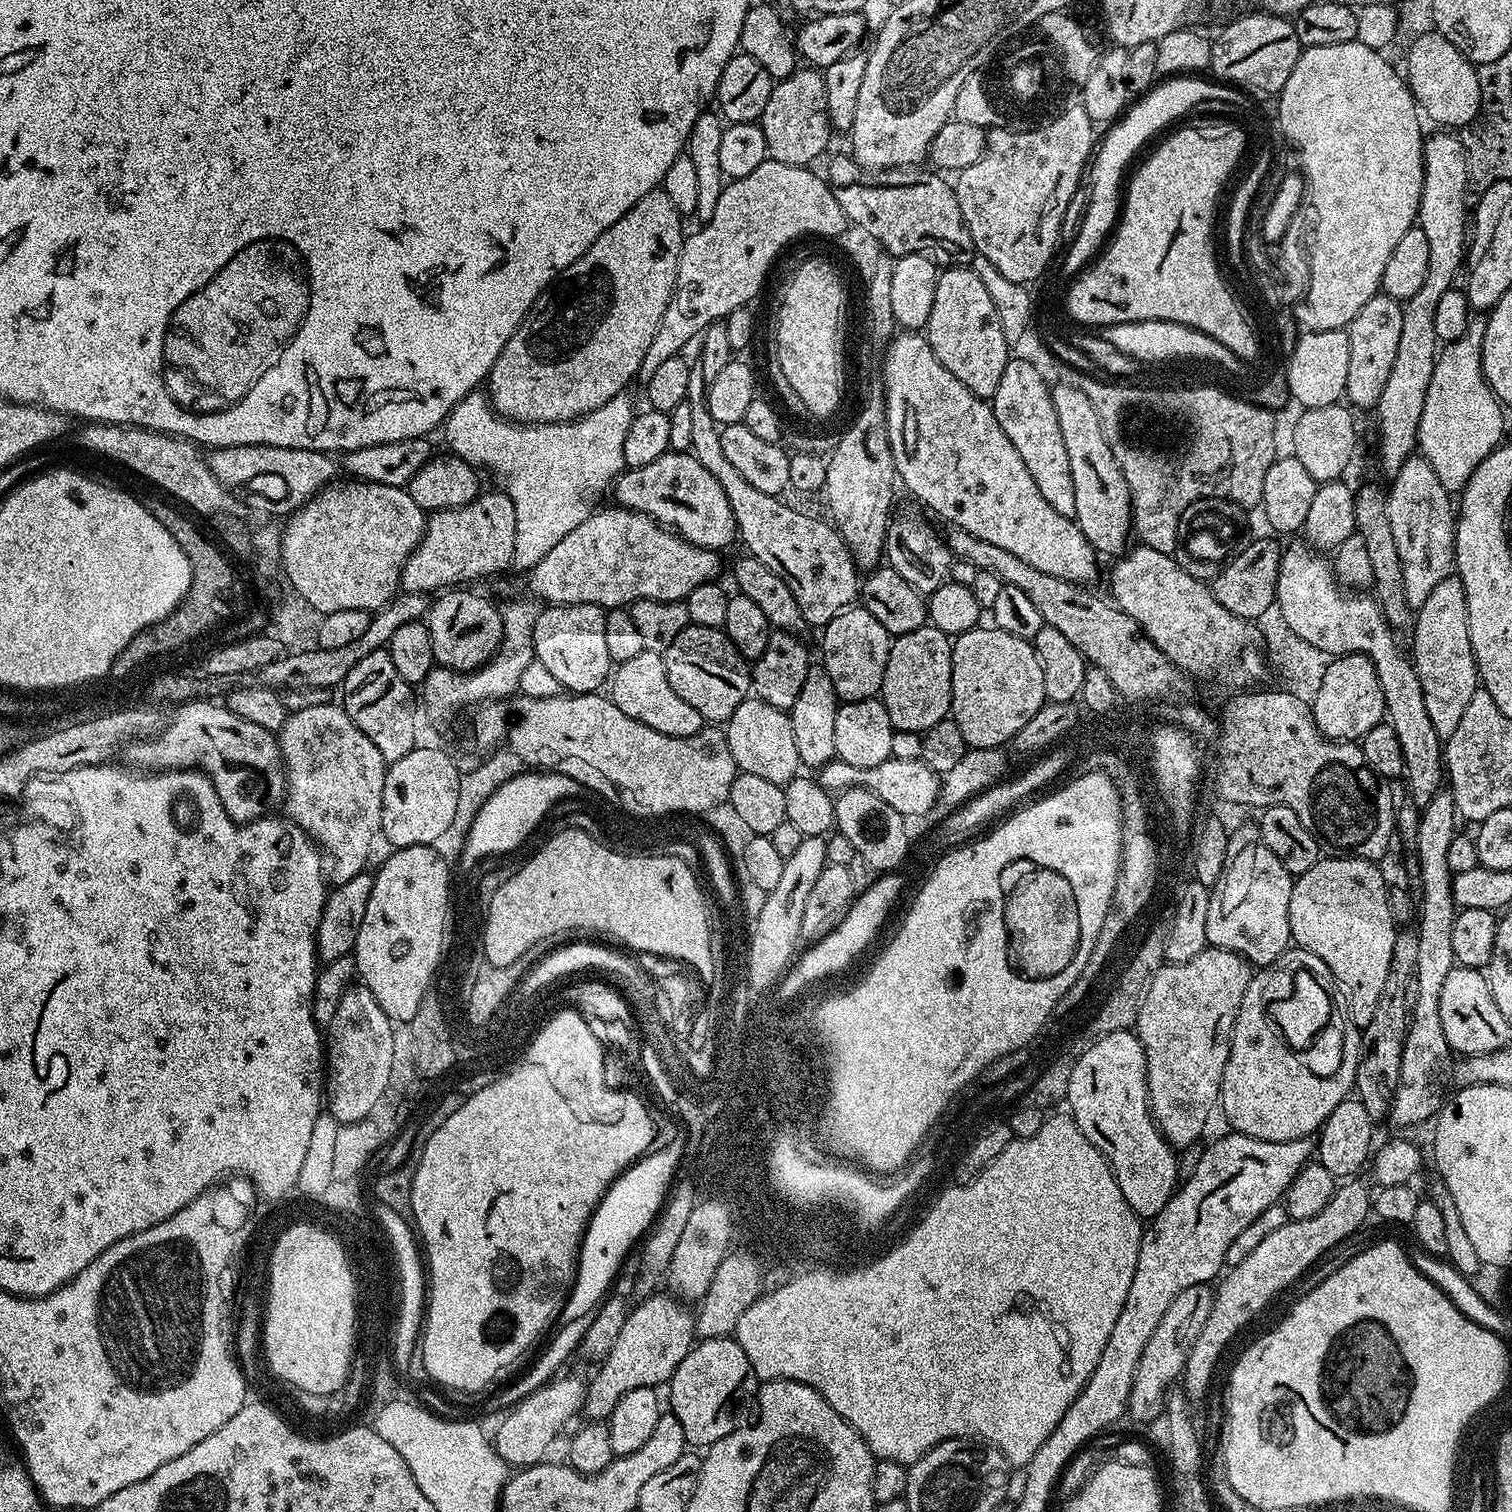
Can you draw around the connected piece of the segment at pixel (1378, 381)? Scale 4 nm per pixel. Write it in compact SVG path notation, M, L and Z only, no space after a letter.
M1377 294L1358 310L1352 323L1348 325L1350 338L1350 370L1346 373L1346 400L1353 409L1375 409L1382 398L1382 389L1390 378L1390 369L1398 351L1398 337L1402 335L1401 301L1383 294Z

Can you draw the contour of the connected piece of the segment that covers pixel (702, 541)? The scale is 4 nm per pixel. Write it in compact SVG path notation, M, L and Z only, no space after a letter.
M669 450L662 454L662 458L654 458L650 466L621 472L616 477L615 492L615 503L619 507L646 514L699 548L724 550L732 539L737 539L736 518L726 498L726 490L718 486L718 478L714 478L691 451Z

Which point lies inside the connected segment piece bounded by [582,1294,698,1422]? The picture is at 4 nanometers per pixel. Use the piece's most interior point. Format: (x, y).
(657, 1334)

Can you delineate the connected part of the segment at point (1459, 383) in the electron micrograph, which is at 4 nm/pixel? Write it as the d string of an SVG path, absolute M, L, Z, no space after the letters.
M1469 319L1466 334L1462 334L1462 338L1458 338L1452 344L1444 344L1439 349L1434 374L1430 378L1430 390L1426 390L1426 406L1422 406L1422 422L1418 426L1416 435L1418 452L1426 462L1430 462L1434 474L1438 474L1438 482L1442 482L1442 486L1449 490L1463 489L1476 467L1505 439L1505 409L1498 397L1492 393L1492 387L1486 382L1482 370L1480 355L1487 325L1487 319Z

